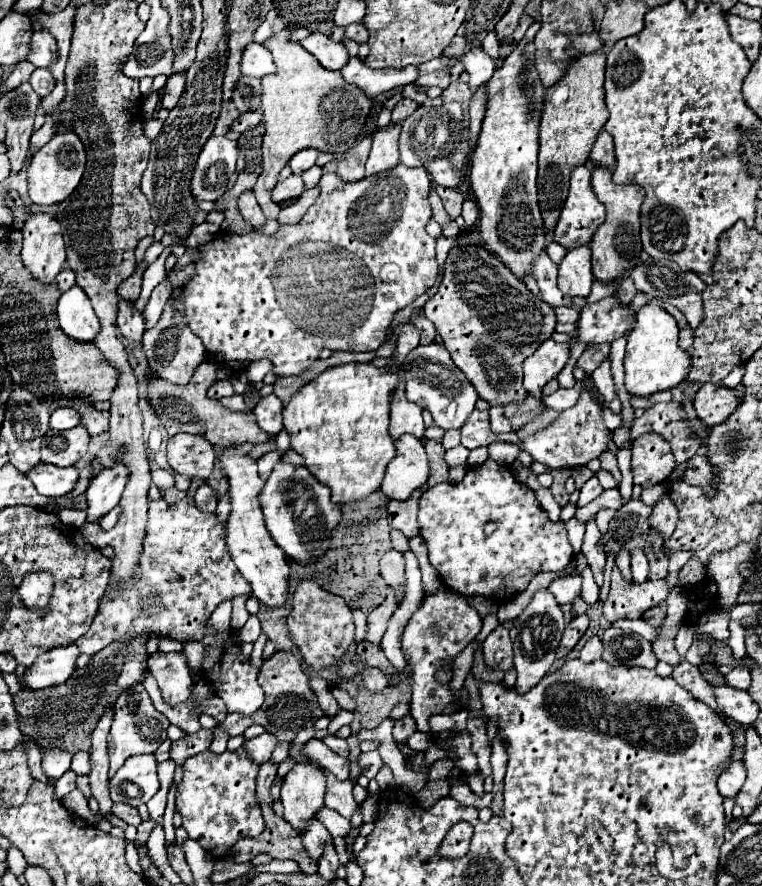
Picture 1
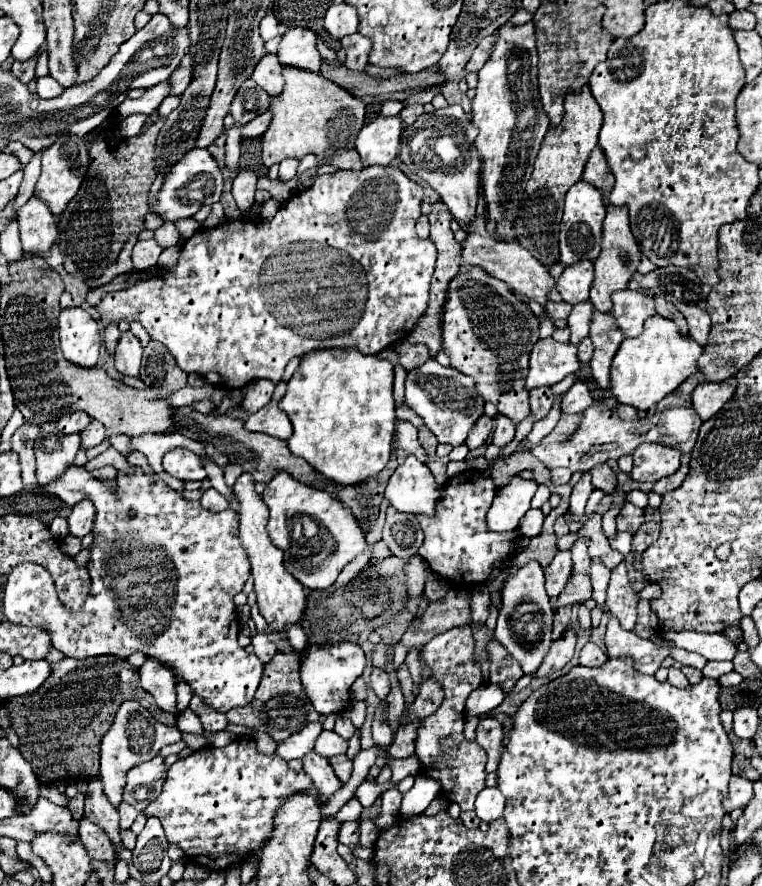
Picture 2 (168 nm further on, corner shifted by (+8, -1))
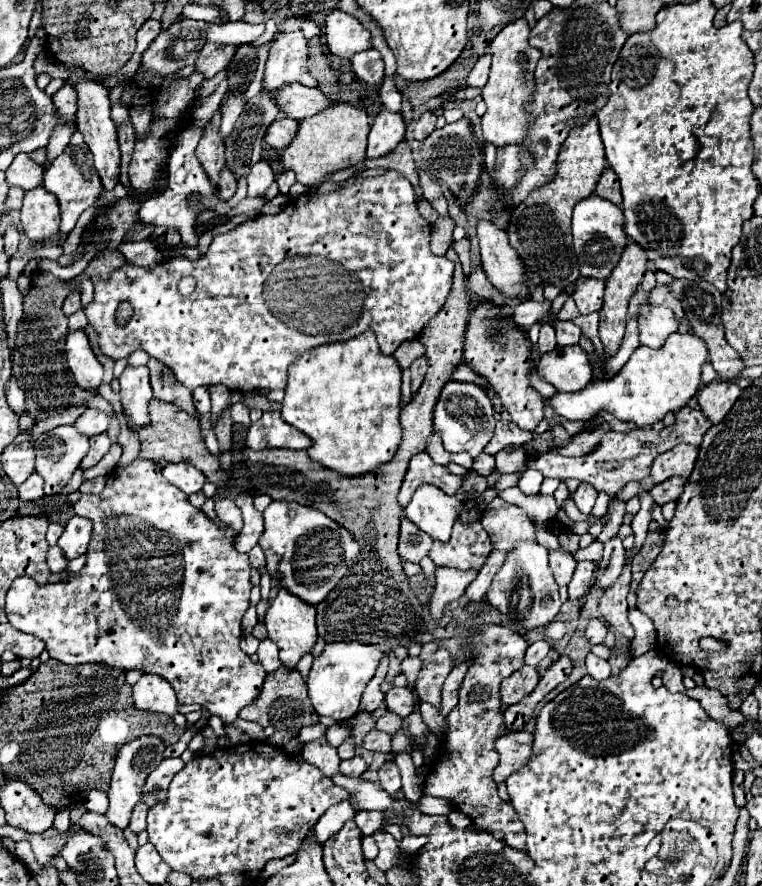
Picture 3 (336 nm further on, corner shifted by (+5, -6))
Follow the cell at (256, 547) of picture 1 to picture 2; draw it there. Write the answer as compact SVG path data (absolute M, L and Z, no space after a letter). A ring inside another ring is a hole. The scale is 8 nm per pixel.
M242 473L234 485L234 495L238 499L240 509L240 541L248 549L248 557L252 563L252 577L254 577L254 591L258 595L260 613L270 625L272 631L280 633L282 639L288 639L286 627L298 625L302 619L302 613L306 609L306 591L304 587L286 571L284 567L284 553L278 549L270 537L266 535L266 523L268 523L268 507L262 501L260 495L254 491L254 481L250 473Z

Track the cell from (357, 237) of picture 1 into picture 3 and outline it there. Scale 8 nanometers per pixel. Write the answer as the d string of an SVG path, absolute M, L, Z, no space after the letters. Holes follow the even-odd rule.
M387 170L381 176L355 178L351 184L347 184L347 180L345 180L339 184L337 190L331 190L331 192L311 194L311 196L305 194L305 196L293 198L275 216L261 214L253 220L239 224L237 228L233 228L225 234L217 234L213 238L213 242L209 244L207 254L199 256L197 260L179 256L179 258L165 260L151 270L139 268L133 264L125 264L123 268L113 272L113 276L109 280L95 282L95 300L85 308L85 314L87 314L87 320L95 326L97 334L99 334L99 348L105 356L119 360L119 358L127 358L133 350L143 348L151 358L157 358L163 364L167 364L173 370L175 378L191 390L195 390L197 386L215 386L215 384L223 384L229 390L235 390L241 394L247 394L253 390L285 388L289 366L299 356L303 356L307 350L311 350L315 346L329 344L329 342L345 342L345 340L351 340L351 338L371 330L377 336L381 354L393 354L401 342L413 340L421 334L421 330L429 322L429 318L433 318L445 304L445 296L449 292L449 284L451 284L451 276L453 276L453 262L443 256L435 256L431 252L429 234L431 234L429 222L423 220L421 214L417 212L417 198L415 198L415 190L413 190L411 182L405 180L401 174L397 174L395 170ZM183 276L193 276L197 280L197 286L189 296L179 294L179 288L177 288L177 282ZM123 300L127 300L133 306L133 316L129 318L129 322L125 326L119 326L115 312L117 312L119 302L123 302Z

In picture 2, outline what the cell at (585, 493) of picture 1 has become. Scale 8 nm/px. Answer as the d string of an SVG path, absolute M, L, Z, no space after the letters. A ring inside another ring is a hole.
M584 473L582 479L574 485L572 495L570 495L570 511L576 515L584 515L584 507L586 501L592 493L592 485L590 485L590 473Z

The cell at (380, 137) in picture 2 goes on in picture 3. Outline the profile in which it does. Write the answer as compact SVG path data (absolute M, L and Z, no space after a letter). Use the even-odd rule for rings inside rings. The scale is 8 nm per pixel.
M383 110L375 116L371 132L369 132L369 146L367 146L367 160L387 156L405 136L405 122L401 114Z

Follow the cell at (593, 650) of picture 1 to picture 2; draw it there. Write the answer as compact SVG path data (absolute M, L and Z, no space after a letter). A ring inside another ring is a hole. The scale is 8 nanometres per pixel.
M586 643L580 651L580 665L584 665L584 667L602 667L606 661L608 661L608 657L594 643Z

